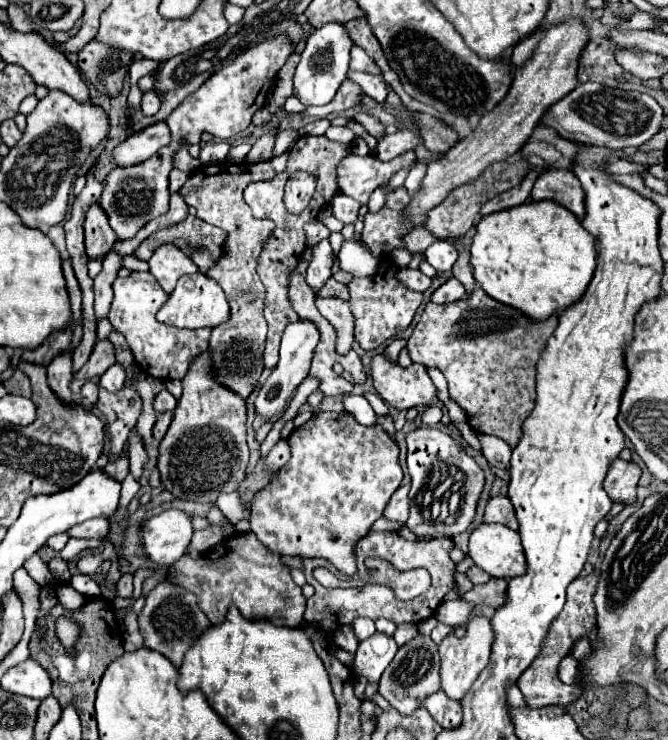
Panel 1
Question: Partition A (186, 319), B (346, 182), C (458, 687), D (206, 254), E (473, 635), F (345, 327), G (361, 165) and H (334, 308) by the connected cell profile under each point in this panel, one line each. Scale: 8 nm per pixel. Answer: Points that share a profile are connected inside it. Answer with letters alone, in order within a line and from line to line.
A
B G
C E
D
F H

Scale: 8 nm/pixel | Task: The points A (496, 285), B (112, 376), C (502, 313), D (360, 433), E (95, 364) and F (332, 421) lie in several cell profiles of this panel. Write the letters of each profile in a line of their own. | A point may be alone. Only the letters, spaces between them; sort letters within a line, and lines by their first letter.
A
B
C
D F
E

